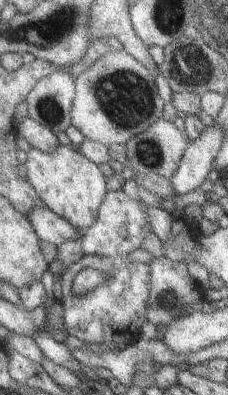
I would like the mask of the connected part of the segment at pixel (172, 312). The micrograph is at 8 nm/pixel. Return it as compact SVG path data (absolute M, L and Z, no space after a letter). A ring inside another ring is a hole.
M167 256L156 257L150 265L150 298L148 301L148 321L158 326L170 326L175 320L182 318L181 311L187 305L202 301L206 305L203 289L195 281L188 265L179 262L178 265Z

